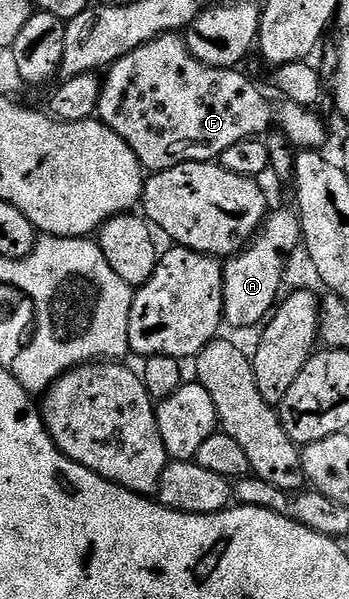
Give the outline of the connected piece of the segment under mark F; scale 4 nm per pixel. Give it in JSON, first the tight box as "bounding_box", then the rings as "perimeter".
{"bounding_box":[96,32,329,173],"perimeter":[[[167,32],[110,64],[103,76],[96,115],[139,158],[146,173],[187,162],[213,162],[235,142],[252,140],[276,124],[297,150],[324,149],[329,132],[319,111],[283,103],[273,123],[273,104],[237,68],[207,66],[191,54],[184,35]]]}

